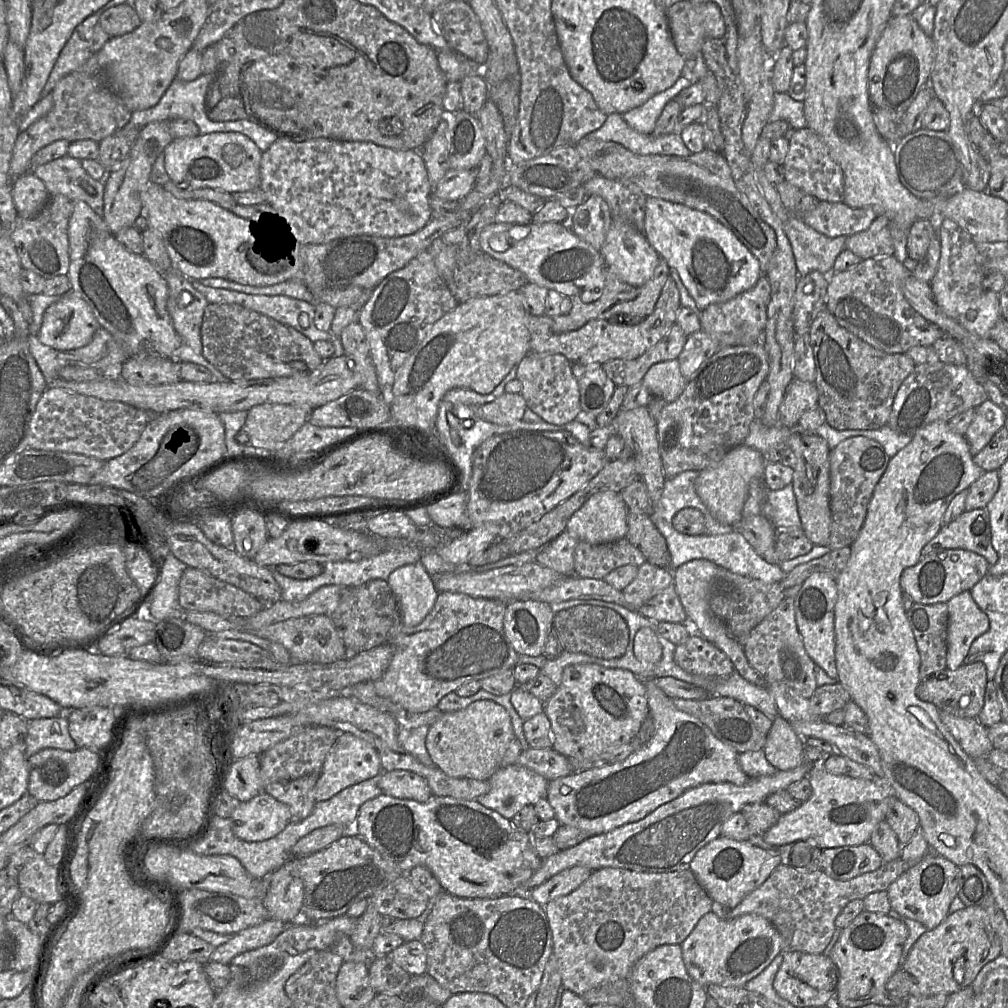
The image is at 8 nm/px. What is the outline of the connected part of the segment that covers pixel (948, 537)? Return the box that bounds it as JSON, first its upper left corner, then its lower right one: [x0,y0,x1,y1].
[922,508,998,565]

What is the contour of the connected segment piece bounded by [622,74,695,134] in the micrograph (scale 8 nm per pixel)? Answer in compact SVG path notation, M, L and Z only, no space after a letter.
M682 74L670 88L655 94L643 105L622 114L627 124L642 134L652 134L655 124L665 106L673 100L681 90L694 83L693 75Z

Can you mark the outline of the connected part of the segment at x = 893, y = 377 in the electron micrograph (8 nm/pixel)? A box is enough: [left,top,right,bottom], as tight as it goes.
[809,308,915,430]

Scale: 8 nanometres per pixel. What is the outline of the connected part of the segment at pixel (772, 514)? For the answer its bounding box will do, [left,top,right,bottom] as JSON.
[762,484,802,529]

